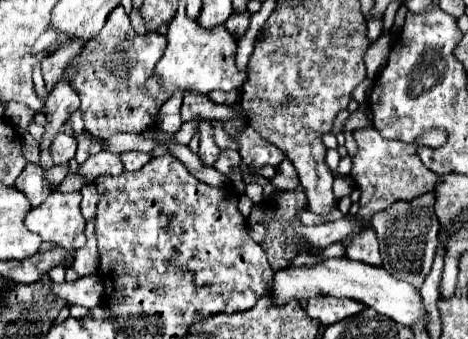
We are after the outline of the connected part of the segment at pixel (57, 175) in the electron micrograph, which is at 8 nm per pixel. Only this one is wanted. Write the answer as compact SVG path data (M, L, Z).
M45 167L45 169L51 169L49 173L45 171L45 179L51 183L51 185L61 185L61 181L65 179L65 175L69 173L69 169L67 167Z

